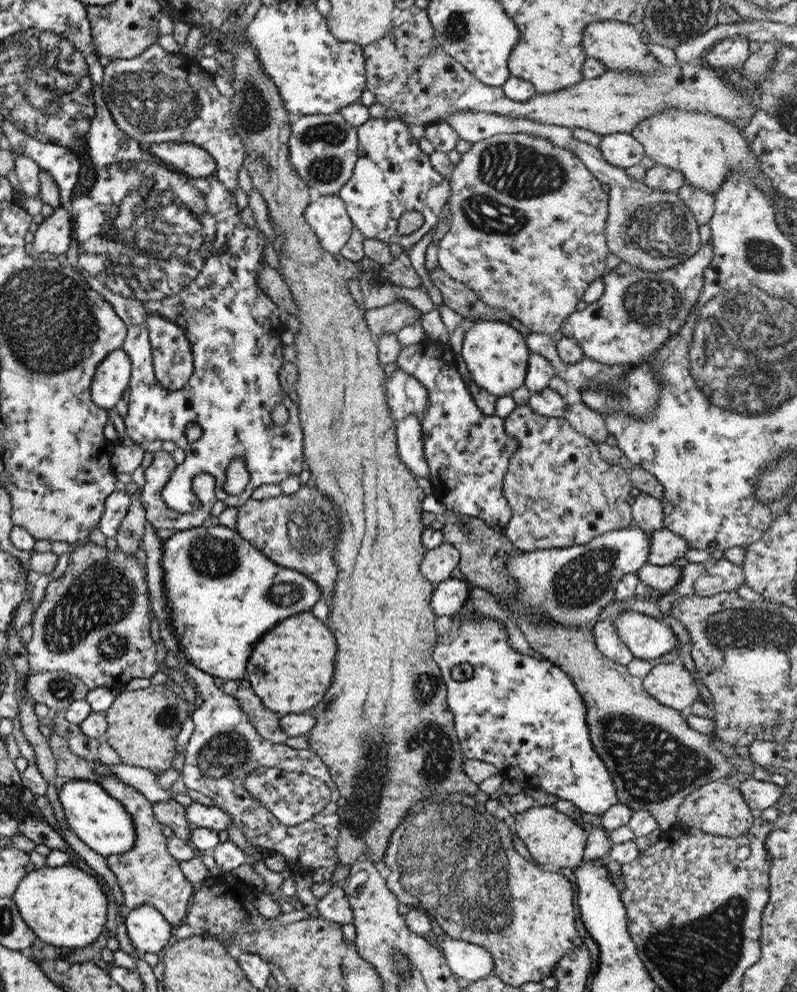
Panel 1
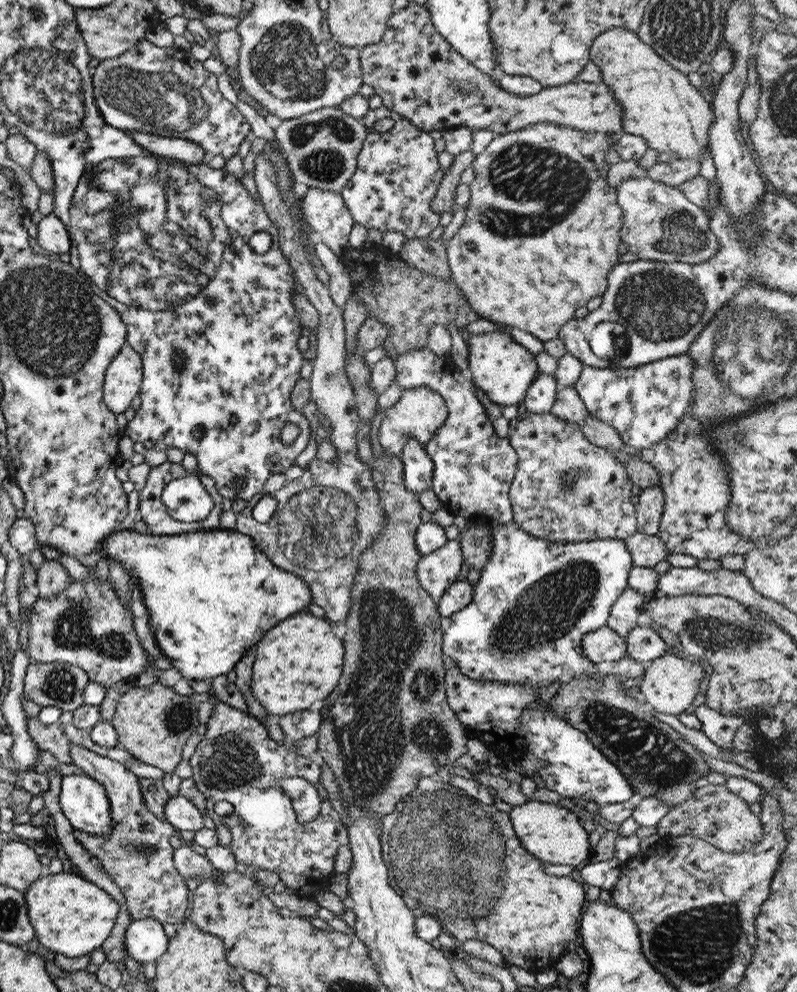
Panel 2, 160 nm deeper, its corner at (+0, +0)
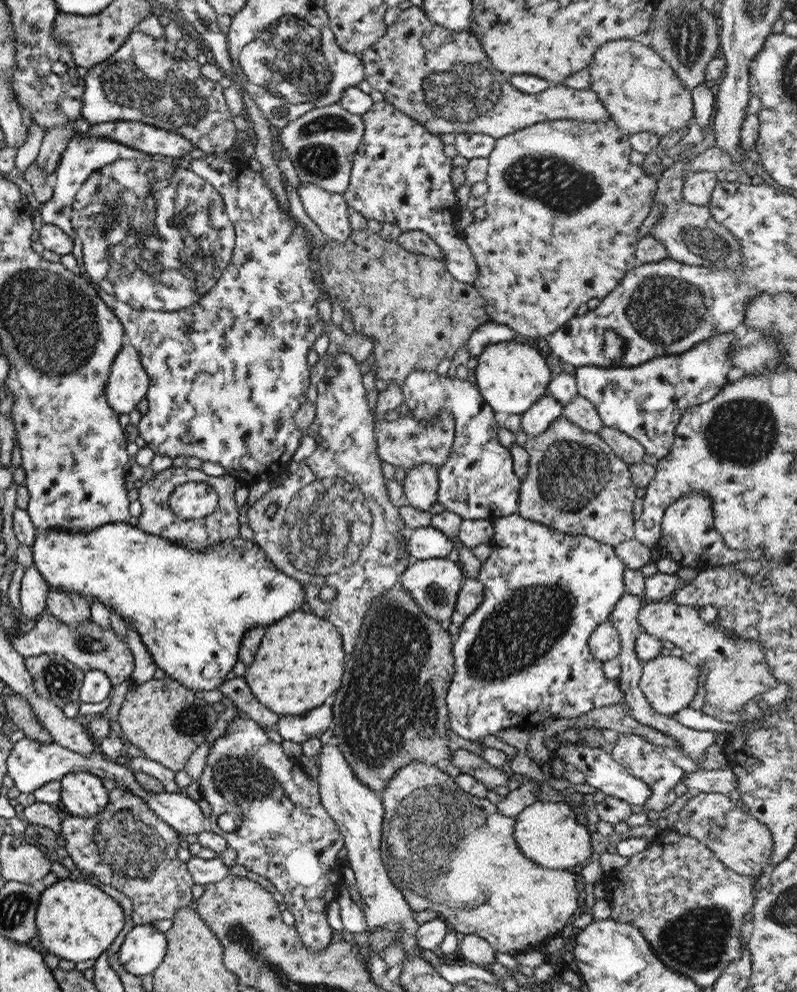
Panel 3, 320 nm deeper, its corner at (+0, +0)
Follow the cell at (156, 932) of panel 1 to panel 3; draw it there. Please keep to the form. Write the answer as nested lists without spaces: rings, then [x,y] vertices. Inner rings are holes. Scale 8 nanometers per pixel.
[[[135,925],[125,935],[117,951],[119,963],[131,975],[152,975],[166,954],[166,939],[163,933],[150,925]]]

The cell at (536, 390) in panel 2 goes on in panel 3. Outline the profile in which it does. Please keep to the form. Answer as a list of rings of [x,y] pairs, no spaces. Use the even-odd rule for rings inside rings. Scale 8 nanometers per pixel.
[[[544,394],[529,411],[521,414],[520,430],[526,436],[535,436],[547,431],[547,427],[561,415],[562,406],[549,394]]]

